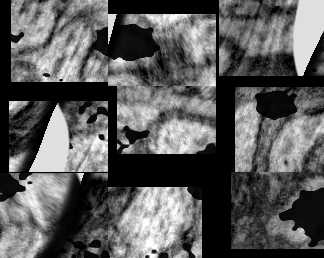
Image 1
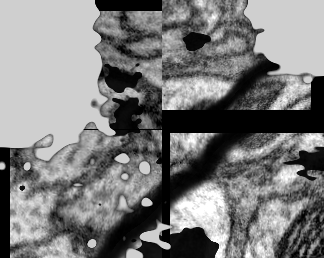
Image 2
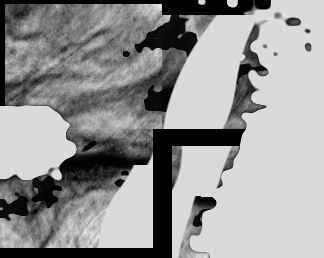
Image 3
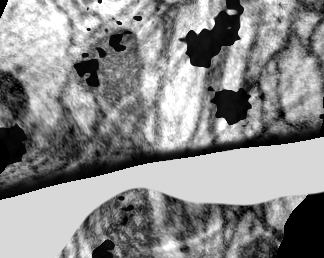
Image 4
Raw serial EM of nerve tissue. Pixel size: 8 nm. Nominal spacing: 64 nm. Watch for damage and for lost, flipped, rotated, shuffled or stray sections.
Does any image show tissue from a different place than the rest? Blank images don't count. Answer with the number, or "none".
none

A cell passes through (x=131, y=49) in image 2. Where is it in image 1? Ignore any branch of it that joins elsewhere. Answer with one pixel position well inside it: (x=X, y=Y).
(x=251, y=7)

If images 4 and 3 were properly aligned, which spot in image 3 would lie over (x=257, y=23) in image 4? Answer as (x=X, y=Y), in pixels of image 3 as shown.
(x=37, y=79)

